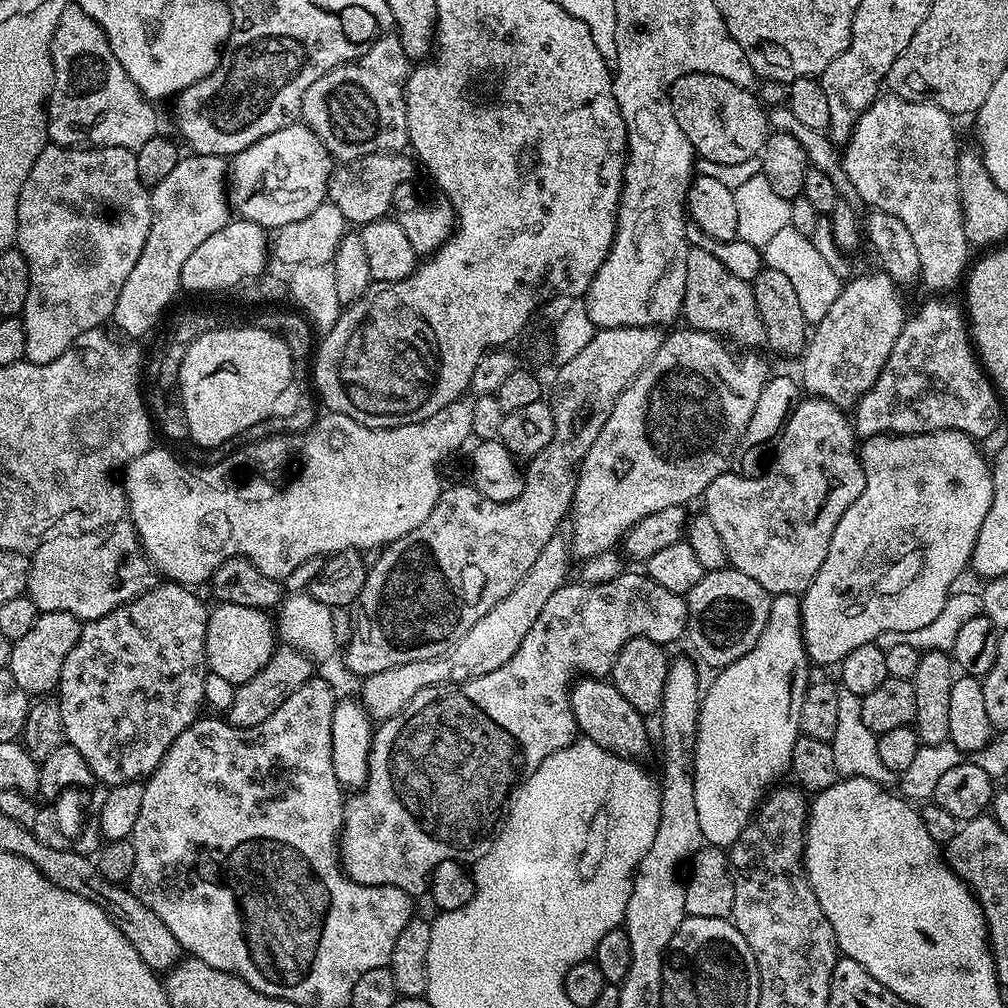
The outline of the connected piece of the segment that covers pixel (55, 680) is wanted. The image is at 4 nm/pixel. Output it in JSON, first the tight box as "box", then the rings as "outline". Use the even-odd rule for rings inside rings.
{"box":[7,612,82,697],"outline":[[[41,612],[37,615],[34,626],[30,626],[29,632],[23,638],[15,640],[7,667],[10,674],[14,674],[18,686],[22,686],[22,690],[26,690],[29,697],[43,697],[57,691],[62,674],[62,662],[66,662],[66,654],[74,650],[81,627],[82,621],[74,614]]]}

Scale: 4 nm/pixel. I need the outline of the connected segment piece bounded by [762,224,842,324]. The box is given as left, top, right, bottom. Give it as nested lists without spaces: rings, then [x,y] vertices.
[[[790,224],[778,230],[777,234],[770,238],[770,242],[764,244],[762,260],[767,267],[780,270],[791,281],[807,323],[815,324],[820,321],[840,293],[842,280],[834,274],[825,259],[817,251],[812,239],[795,231]]]

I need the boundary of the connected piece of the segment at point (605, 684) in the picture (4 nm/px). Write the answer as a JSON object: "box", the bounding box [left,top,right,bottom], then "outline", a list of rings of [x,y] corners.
{"box":[571,679,648,758],"outline":[[[577,679],[575,683],[573,683],[571,694],[576,727],[579,735],[583,737],[583,739],[602,746],[608,752],[629,758],[640,758],[640,755],[647,750],[648,728],[644,725],[645,717],[638,710],[634,710],[634,706],[630,706],[630,702],[626,702],[626,698],[622,698],[622,694],[618,694],[618,690],[607,679]]]}

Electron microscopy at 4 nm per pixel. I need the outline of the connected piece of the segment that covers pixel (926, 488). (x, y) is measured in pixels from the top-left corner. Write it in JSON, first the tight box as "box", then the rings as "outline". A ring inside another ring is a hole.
{"box":[800,430,994,665],"outline":[[[938,430],[913,436],[869,436],[859,445],[864,468],[862,494],[842,514],[842,522],[834,526],[826,562],[822,562],[800,601],[804,649],[813,665],[839,665],[850,650],[873,643],[878,634],[922,630],[938,618],[957,587],[956,579],[971,565],[978,530],[982,530],[994,498],[992,470],[976,444],[964,432]]]}

